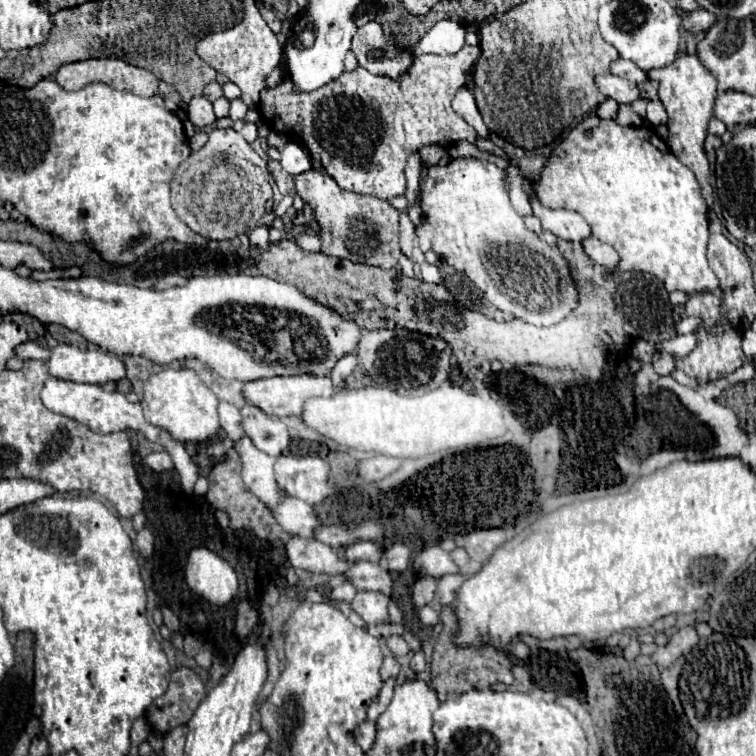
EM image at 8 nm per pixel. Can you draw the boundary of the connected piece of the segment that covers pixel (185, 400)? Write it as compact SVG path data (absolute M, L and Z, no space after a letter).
M178 368L178 370L162 370L154 376L150 376L144 382L144 394L142 394L142 408L144 416L150 424L156 424L158 428L164 428L174 440L180 442L204 442L210 436L214 436L220 430L218 422L218 398L214 392L200 382L194 370L190 368Z

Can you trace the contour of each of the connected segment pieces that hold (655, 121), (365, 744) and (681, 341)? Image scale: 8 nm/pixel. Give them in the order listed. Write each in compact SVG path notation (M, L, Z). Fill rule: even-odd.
M650 100L650 102L648 102L646 120L648 120L654 128L658 128L660 124L666 124L668 116L666 116L666 110L664 110L664 106L662 106L660 100Z
M370 720L362 722L362 724L356 728L354 736L356 736L356 740L358 740L360 748L362 748L364 752L368 752L368 750L372 748L374 740L376 740L376 724L374 724L374 722L370 722Z
M686 334L686 336L674 336L668 340L668 352L676 356L686 356L694 350L696 346L696 334Z

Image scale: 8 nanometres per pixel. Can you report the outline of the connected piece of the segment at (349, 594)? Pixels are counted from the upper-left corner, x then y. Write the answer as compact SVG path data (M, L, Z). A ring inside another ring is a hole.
M346 582L346 584L338 586L338 588L334 588L334 590L330 592L330 596L332 596L332 598L336 598L336 600L352 602L352 600L354 600L354 596L356 596L356 588L354 588L350 582Z

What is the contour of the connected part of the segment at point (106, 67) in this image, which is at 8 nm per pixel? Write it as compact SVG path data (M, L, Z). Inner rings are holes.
M90 58L64 64L56 72L56 82L64 90L80 90L92 82L104 82L116 90L130 90L146 98L158 94L158 78L150 70L130 66L120 58Z

